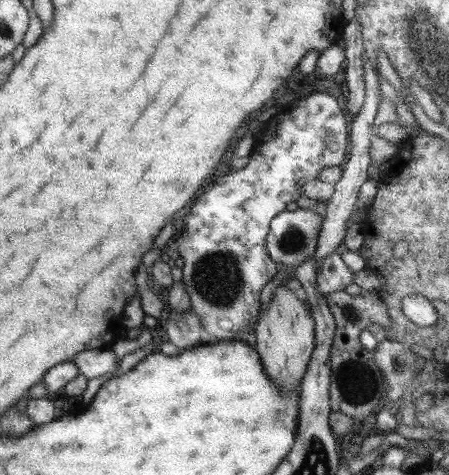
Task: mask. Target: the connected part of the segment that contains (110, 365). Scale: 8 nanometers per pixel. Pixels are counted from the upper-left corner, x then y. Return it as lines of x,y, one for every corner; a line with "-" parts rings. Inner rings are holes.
112,348
92,349
79,352
73,356
72,363
78,368
78,372
88,380
104,376
108,372
120,368
119,360

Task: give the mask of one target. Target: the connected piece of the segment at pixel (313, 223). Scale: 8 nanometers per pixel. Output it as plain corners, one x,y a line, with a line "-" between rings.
305,208
276,215
267,234
268,256
287,268
302,264
315,254
323,220
319,214

